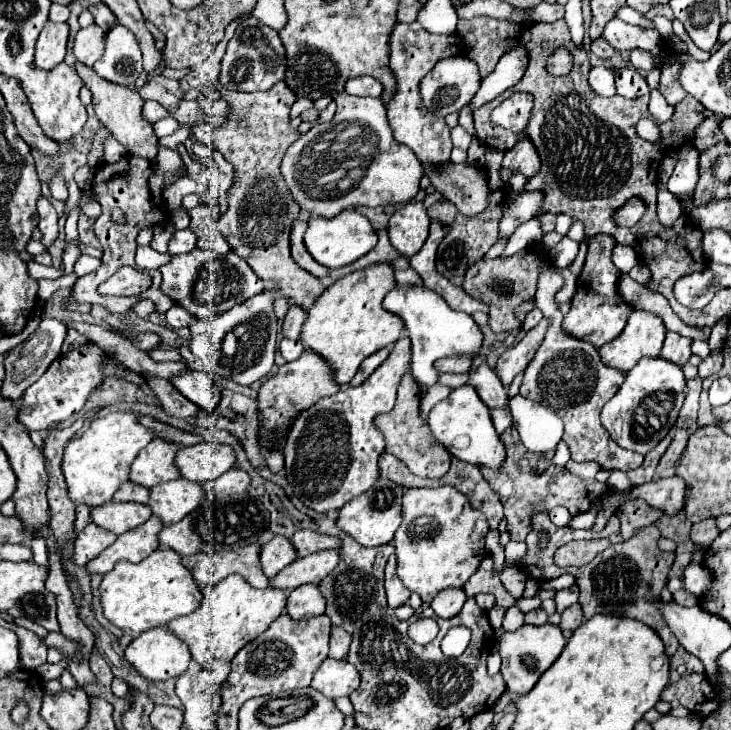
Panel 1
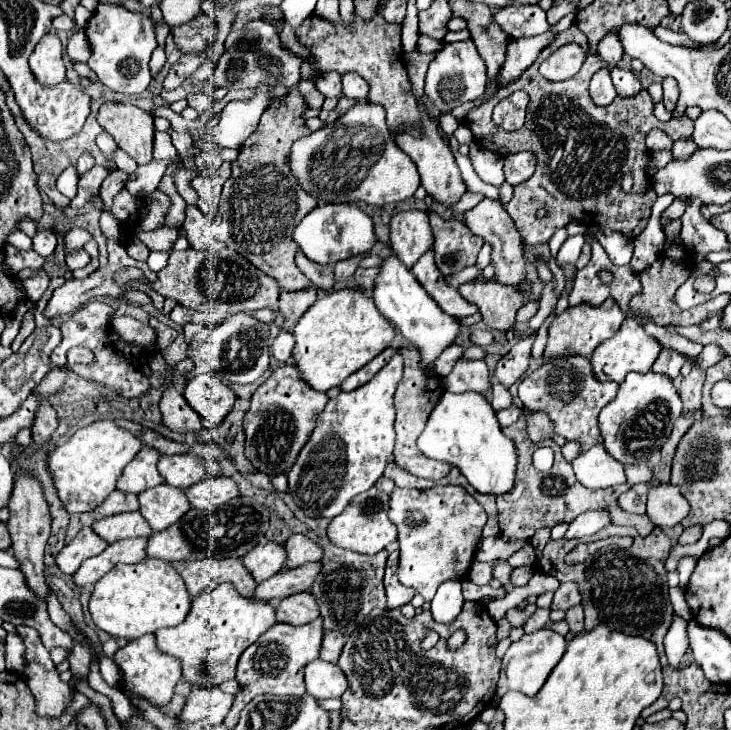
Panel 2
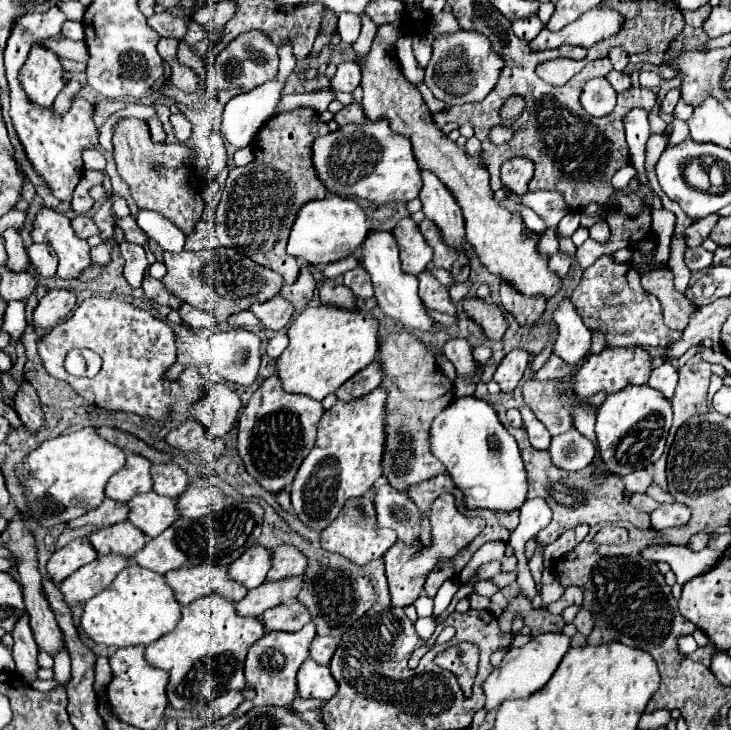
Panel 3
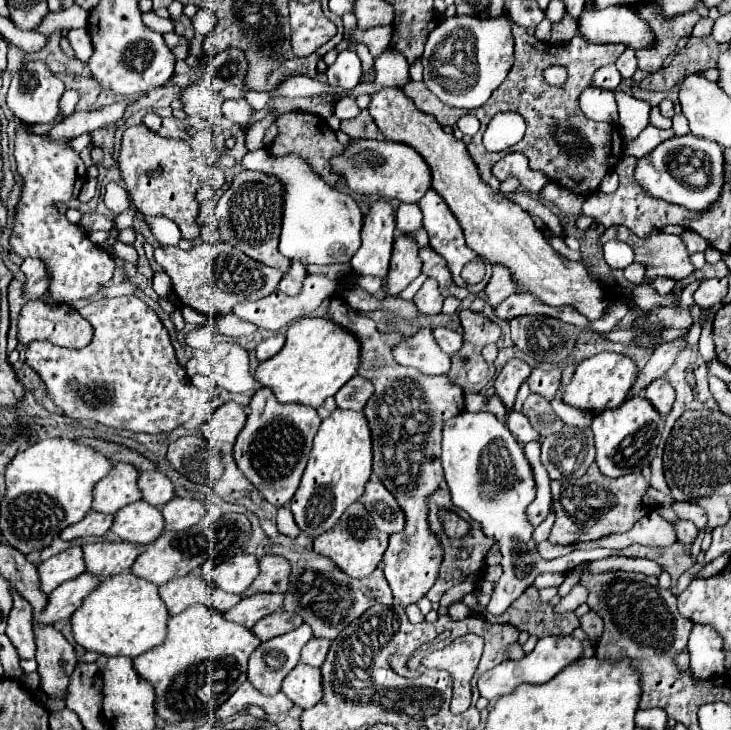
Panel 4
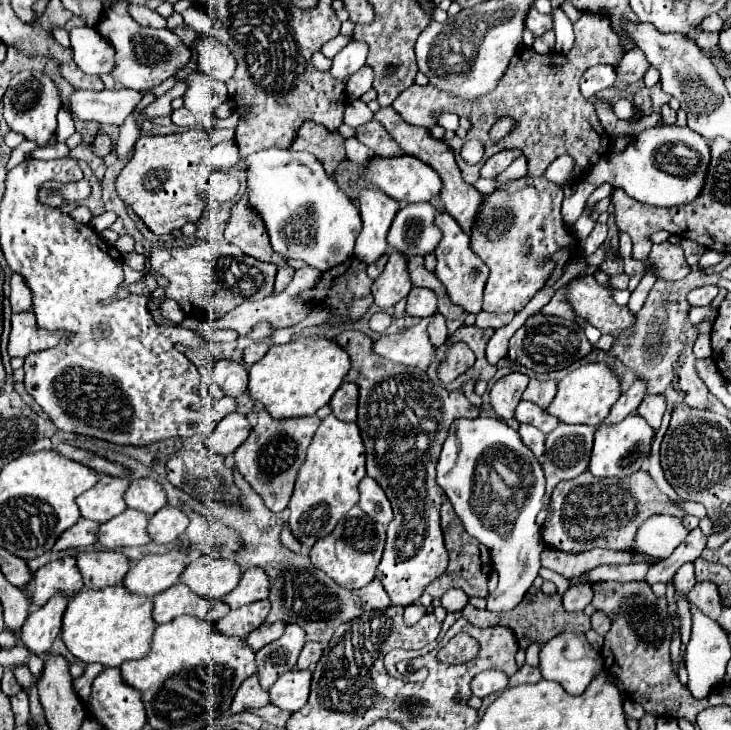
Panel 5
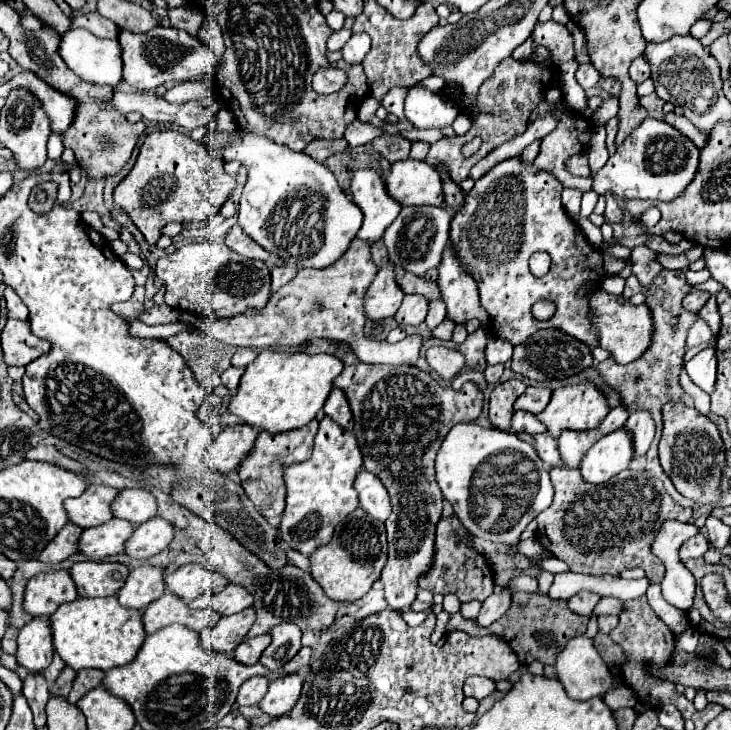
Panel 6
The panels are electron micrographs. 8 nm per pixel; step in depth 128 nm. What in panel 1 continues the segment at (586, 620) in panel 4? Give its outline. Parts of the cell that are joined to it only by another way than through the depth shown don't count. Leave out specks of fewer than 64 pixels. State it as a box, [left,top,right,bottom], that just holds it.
[560,604,586,638]

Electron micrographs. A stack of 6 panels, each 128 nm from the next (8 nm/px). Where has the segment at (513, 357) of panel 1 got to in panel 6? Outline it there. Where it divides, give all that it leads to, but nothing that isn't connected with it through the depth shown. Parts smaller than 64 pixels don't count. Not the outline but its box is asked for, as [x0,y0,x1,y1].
[490,378,526,430]

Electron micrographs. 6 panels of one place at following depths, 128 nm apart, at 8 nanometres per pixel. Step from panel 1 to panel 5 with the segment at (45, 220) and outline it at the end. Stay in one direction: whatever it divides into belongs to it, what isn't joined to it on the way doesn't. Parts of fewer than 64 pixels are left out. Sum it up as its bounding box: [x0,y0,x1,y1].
[10,274,32,312]

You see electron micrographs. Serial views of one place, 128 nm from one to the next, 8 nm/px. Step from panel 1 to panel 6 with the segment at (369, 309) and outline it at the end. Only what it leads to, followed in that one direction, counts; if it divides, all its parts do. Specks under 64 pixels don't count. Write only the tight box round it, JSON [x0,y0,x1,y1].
[230,348,344,434]

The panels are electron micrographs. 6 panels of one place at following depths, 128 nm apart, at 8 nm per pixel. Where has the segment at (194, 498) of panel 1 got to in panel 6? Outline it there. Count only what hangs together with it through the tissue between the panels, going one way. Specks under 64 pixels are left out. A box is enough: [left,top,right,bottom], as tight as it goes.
[80,518,132,560]

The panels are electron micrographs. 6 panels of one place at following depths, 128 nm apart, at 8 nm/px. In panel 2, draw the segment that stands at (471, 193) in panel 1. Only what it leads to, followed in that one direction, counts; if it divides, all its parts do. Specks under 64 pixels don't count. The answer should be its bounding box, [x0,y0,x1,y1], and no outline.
[464,198,542,300]

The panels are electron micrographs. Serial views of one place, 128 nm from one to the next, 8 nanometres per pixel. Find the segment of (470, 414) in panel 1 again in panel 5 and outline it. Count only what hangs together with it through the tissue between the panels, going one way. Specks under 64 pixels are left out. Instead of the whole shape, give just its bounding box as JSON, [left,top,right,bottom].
[436,418,544,612]

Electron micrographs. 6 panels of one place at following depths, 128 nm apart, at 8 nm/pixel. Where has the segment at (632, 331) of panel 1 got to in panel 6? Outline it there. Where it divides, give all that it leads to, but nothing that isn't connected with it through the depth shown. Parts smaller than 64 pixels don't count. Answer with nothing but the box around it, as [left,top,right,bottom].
[538,380,610,436]

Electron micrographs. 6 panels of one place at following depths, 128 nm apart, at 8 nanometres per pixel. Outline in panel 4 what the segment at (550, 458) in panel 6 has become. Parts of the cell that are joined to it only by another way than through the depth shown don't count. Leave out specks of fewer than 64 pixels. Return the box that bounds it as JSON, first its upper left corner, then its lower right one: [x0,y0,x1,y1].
[508,412,540,442]

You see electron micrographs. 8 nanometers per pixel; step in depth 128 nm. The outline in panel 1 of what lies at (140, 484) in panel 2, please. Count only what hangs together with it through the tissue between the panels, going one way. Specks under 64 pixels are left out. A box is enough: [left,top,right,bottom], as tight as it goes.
[130,438,180,488]

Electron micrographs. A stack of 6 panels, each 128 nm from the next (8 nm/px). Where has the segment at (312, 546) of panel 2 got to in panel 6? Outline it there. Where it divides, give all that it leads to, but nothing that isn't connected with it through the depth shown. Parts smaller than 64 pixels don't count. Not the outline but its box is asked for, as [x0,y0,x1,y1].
[210,584,254,616]

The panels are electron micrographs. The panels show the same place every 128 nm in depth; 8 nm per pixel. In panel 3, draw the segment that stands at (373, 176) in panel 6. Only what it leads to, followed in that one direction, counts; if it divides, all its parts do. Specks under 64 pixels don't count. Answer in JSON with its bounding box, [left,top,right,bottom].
[360,230,438,334]

